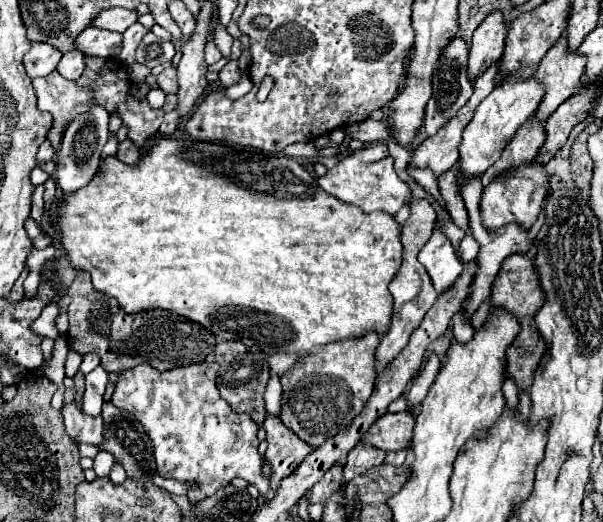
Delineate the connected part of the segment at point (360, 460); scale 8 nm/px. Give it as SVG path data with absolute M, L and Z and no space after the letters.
M356 444L354 448L352 448L352 452L348 454L348 460L346 460L346 464L343 467L343 483L342 488L344 488L344 484L350 481L350 478L356 478L358 474L362 474L362 472L366 472L368 468L372 468L372 466L378 466L378 464L382 464L384 462L384 450L378 450L378 448L372 448L372 446L364 446L364 444Z

